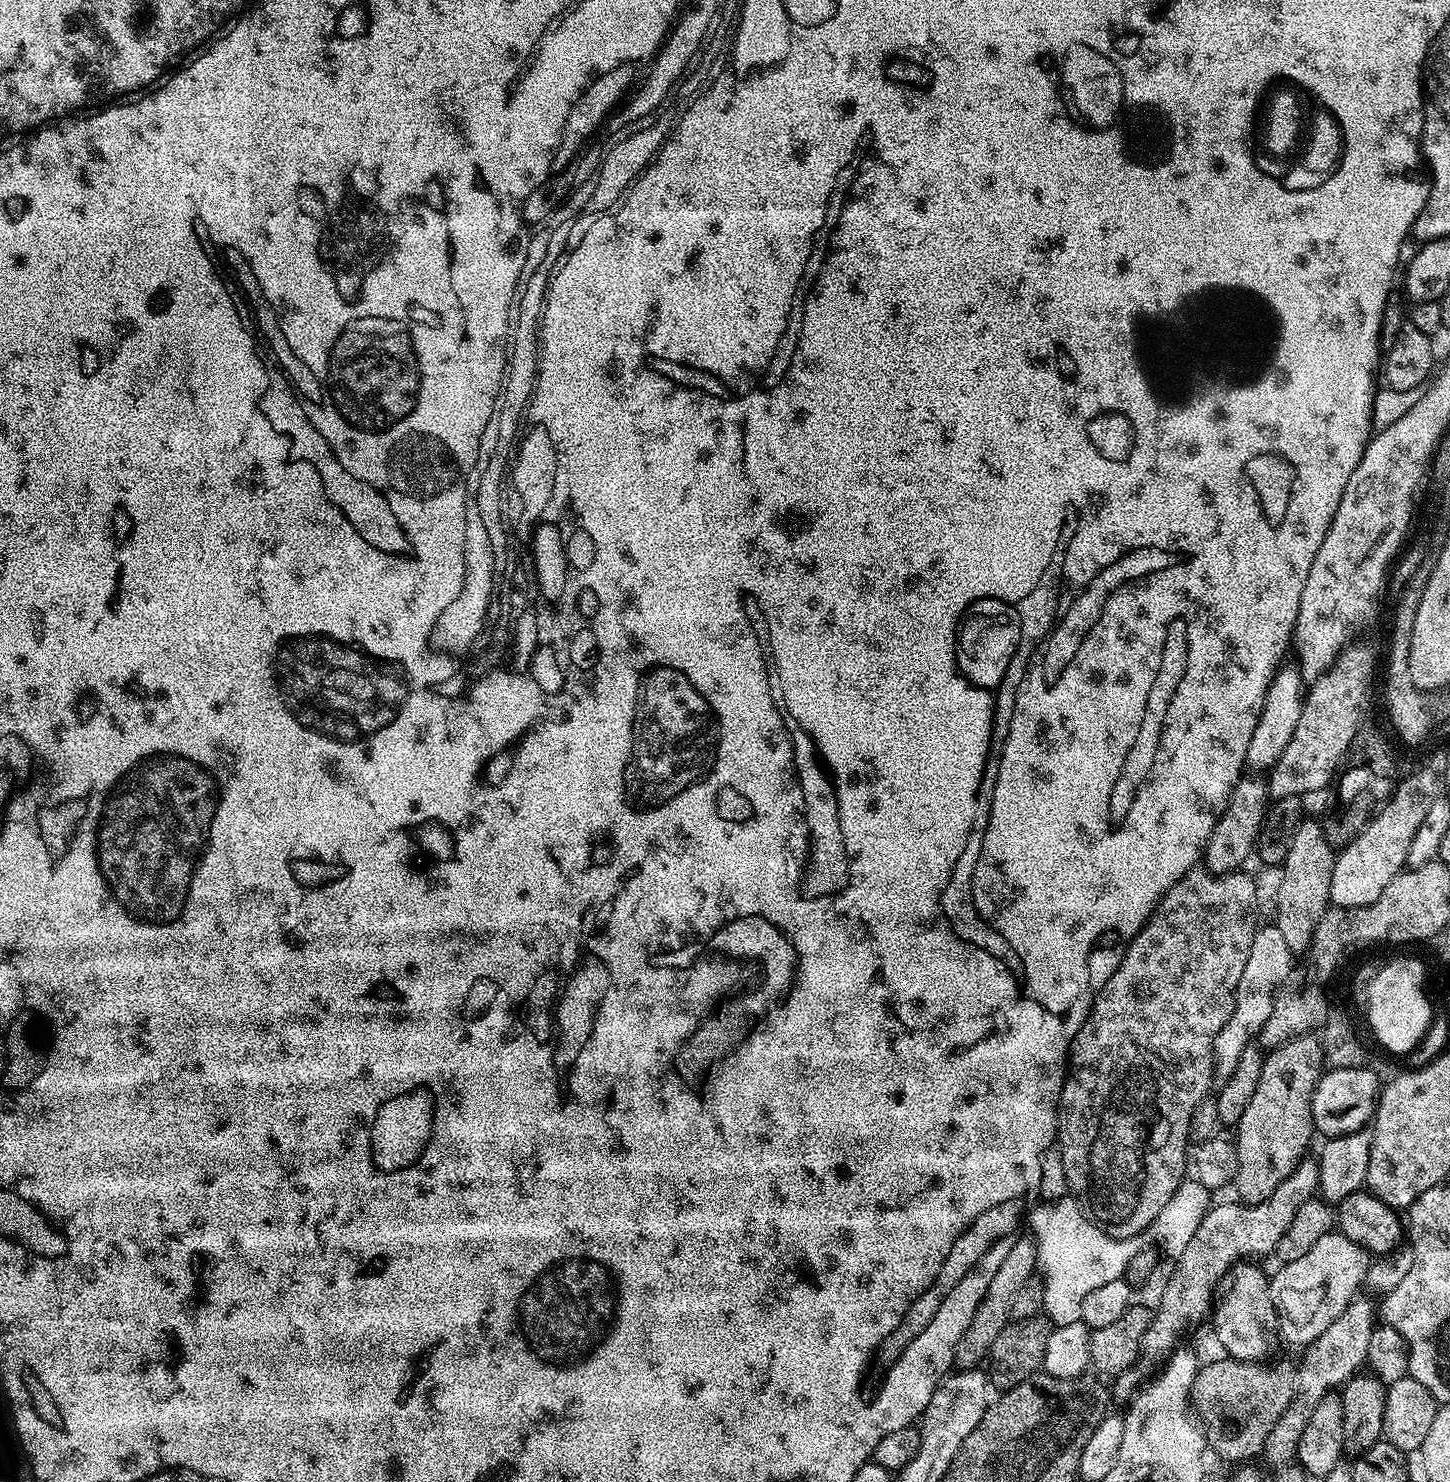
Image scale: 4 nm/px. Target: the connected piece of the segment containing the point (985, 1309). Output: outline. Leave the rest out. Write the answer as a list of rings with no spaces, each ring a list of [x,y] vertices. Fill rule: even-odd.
[[[1017,1238],[1012,1241],[1012,1249],[1006,1254],[1006,1258],[1002,1258],[1002,1266],[998,1266],[998,1274],[994,1274],[994,1278],[990,1278],[990,1286],[986,1290],[986,1294],[982,1298],[982,1302],[978,1306],[978,1310],[974,1310],[974,1318],[970,1318],[970,1326],[966,1326],[966,1334],[962,1334],[962,1338],[956,1347],[955,1367],[960,1370],[976,1370],[981,1367],[980,1364],[989,1359],[992,1347],[994,1346],[994,1338],[998,1338],[998,1334],[1002,1334],[1002,1330],[1012,1320],[1011,1311],[1013,1309],[1014,1298],[1022,1286],[1026,1286],[1028,1280],[1033,1279],[1034,1273],[1038,1268],[1038,1255],[1036,1252],[1035,1239]]]

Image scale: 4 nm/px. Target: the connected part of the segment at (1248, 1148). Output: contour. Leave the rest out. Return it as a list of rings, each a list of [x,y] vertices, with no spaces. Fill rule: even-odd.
[[[1313,1035],[1299,1036],[1290,1043],[1283,1044],[1281,1048],[1269,1051],[1264,1057],[1262,1066],[1262,1078],[1258,1078],[1258,1090],[1254,1090],[1254,1098],[1250,1098],[1250,1106],[1246,1106],[1246,1114],[1234,1125],[1234,1143],[1238,1156],[1238,1168],[1234,1189],[1241,1201],[1246,1204],[1257,1204],[1274,1190],[1305,1159],[1304,1147],[1314,1137],[1314,1125],[1312,1122],[1312,1095],[1316,1089],[1316,1083],[1320,1080],[1326,1065],[1324,1059],[1324,1045]]]

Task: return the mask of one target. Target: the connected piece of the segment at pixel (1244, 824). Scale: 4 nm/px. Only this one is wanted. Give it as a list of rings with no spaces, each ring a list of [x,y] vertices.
[[[1260,774],[1241,775],[1240,781],[1232,787],[1228,805],[1222,810],[1204,848],[1202,860],[1209,870],[1234,872],[1245,867],[1248,855],[1251,857],[1256,851],[1256,839],[1260,836],[1260,827],[1264,825],[1269,803],[1267,779]]]

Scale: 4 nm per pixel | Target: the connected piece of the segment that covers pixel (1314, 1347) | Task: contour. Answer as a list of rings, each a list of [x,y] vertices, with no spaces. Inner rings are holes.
[[[1363,1298],[1354,1299],[1313,1344],[1303,1349],[1304,1358],[1300,1362],[1296,1377],[1296,1396],[1274,1426],[1274,1430],[1270,1430],[1270,1438],[1266,1438],[1264,1443],[1263,1459],[1268,1459],[1272,1466],[1290,1464],[1296,1460],[1298,1442],[1302,1438],[1302,1430],[1306,1430],[1306,1422],[1310,1422],[1310,1414],[1314,1414],[1314,1406],[1318,1406],[1318,1402],[1322,1402],[1322,1398],[1333,1390],[1347,1384],[1365,1367],[1372,1329],[1377,1327],[1377,1324],[1377,1305],[1372,1305]]]

